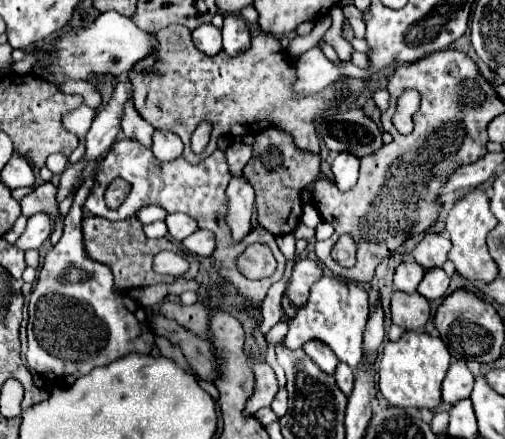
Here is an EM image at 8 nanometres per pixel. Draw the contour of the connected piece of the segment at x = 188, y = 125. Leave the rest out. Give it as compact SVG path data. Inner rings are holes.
M179 24L153 34L153 38L157 40L157 52L141 60L141 64L165 64L165 70L155 66L147 68L149 98L143 92L137 98L135 108L155 128L179 134L185 144L185 160L193 164L201 162L217 148L215 142L219 136L241 136L245 134L245 128L279 128L293 136L297 148L319 154L319 140L313 120L335 106L339 100L361 96L369 86L367 80L343 78L317 94L297 94L293 90L293 84L297 82L295 64L281 48L279 40L265 32L253 36L249 50L245 50L241 56L229 56L227 52L205 56L193 46L191 32ZM201 122L211 122L213 132L207 152L195 154L189 146L189 140Z

